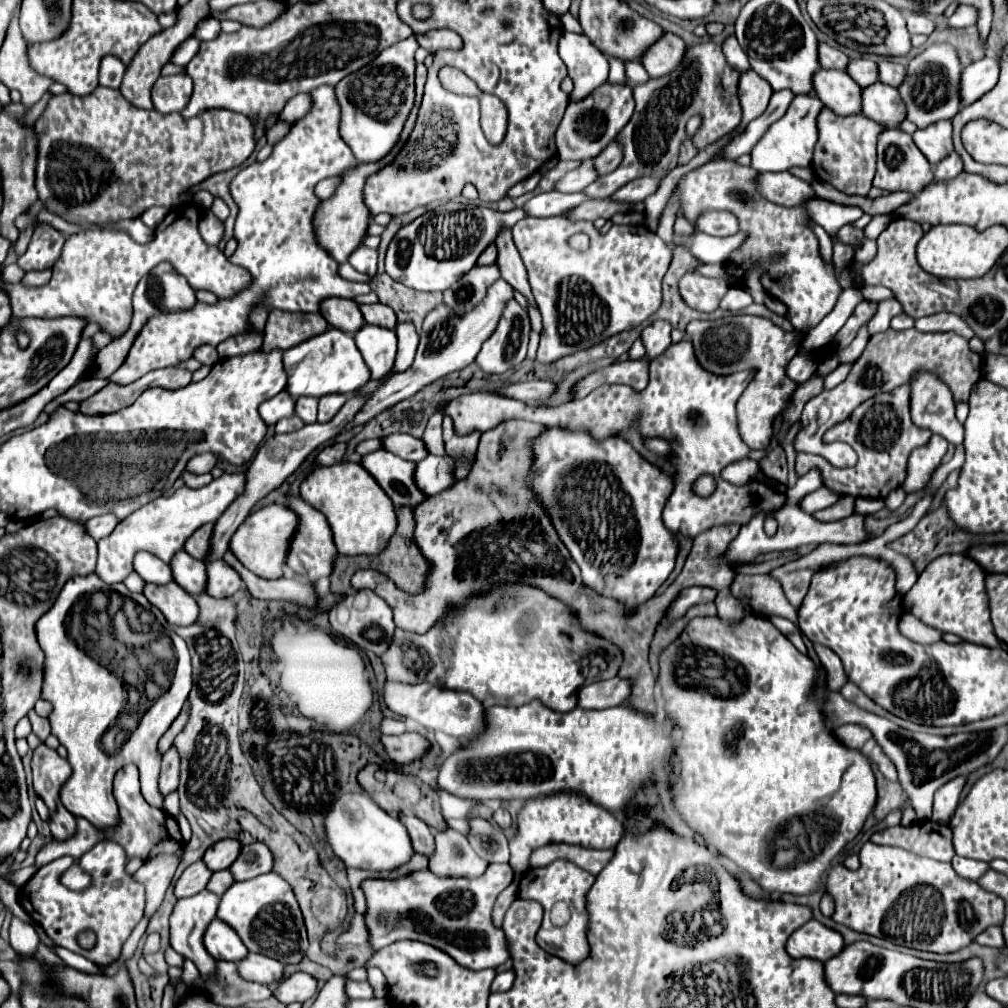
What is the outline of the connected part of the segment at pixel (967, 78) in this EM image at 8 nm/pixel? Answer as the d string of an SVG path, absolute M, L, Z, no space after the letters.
M985 57L963 69L963 105L977 101L999 81L999 59Z

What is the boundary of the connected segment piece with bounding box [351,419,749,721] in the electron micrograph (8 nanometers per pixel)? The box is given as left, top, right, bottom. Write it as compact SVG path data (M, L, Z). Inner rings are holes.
M513 419L481 433L477 459L471 475L467 477L467 483L457 481L453 487L427 497L413 509L415 543L429 563L429 575L425 579L423 593L411 595L403 591L403 601L395 601L397 587L377 571L357 571L351 579L351 585L357 591L367 587L371 591L377 591L377 595L381 595L393 609L395 625L413 633L425 633L431 625L443 619L443 615L447 615L453 605L461 605L463 599L491 589L497 581L507 583L507 579L515 579L533 587L543 587L543 591L555 595L557 599L563 599L563 603L567 603L579 615L585 631L611 639L623 649L625 661L619 677L633 683L627 703L633 709L641 709L645 715L663 721L663 711L657 709L657 701L653 697L655 677L647 663L649 643L653 639L655 627L667 615L667 609L675 601L679 591L693 585L703 585L717 591L713 603L721 619L733 623L749 613L747 605L743 605L733 595L727 595L725 551L729 549L727 543L731 543L731 539L739 535L741 527L737 523L727 523L703 531L695 539L691 555L673 585L669 585L659 597L653 597L627 613L623 603L619 603L617 599L601 597L597 591L581 581L579 567L573 563L563 543L559 543L559 537L555 535L547 513L539 507L539 503L535 503L533 495L527 489L527 481L531 479L529 469L533 461L529 449L539 431L543 431L543 425L525 419ZM499 487L505 487L507 495L501 495Z

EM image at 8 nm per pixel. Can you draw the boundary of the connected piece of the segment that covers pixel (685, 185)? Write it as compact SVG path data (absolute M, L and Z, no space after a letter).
M709 161L687 175L681 177L681 207L685 209L685 217L693 221L691 213L703 209L719 209L729 211L739 221L739 231L747 235L743 245L733 251L723 263L729 279L709 279L697 273L685 273L679 281L679 295L691 309L711 313L719 307L719 299L727 293L731 285L743 285L747 275L755 269L761 271L761 285L773 299L781 301L787 307L785 317L791 325L807 333L811 327L821 323L821 319L835 307L839 293L843 291L832 277L830 264L825 264L819 257L819 241L811 229L811 215L801 207L779 207L769 203L755 189L755 177L759 171L753 167L743 167L737 161Z

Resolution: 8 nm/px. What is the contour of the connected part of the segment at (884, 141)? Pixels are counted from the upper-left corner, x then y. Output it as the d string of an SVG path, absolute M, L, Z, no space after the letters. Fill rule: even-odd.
M885 129L879 135L879 145L877 145L877 175L873 179L873 187L879 187L883 191L907 191L907 193L919 193L927 183L933 181L933 169L923 159L921 151L915 147L913 139L909 133L901 129Z

